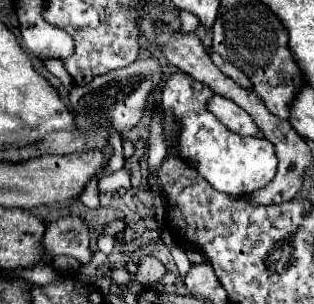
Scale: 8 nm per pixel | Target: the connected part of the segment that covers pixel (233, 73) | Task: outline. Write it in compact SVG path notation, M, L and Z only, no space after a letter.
M211 54L211 60L213 60L213 64L221 70L221 72L225 72L231 80L235 80L239 86L243 86L243 88L249 88L249 90L253 90L253 84L251 84L251 80L239 70L239 68L235 68L233 64L229 64L229 62L225 62L219 54Z

